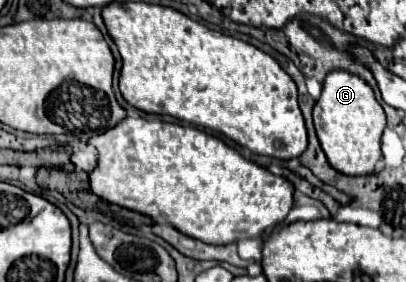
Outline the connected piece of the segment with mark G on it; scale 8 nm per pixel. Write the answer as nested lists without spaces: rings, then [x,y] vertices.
[[[332,70],[326,76],[322,94],[314,104],[314,126],[330,166],[342,174],[370,174],[370,170],[374,170],[382,158],[380,136],[386,126],[386,116],[372,88],[356,74],[350,74],[346,70]]]

